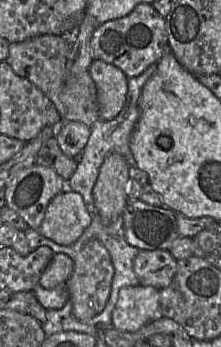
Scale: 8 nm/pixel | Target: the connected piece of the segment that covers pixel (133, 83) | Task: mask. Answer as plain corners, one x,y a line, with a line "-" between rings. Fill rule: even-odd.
154,62
140,75
128,78
126,99
119,114
109,121
104,121
98,118
98,120
95,121
95,123
90,127
90,136
84,149
82,150
82,159
77,164
76,170
72,176
68,179
68,190
78,192
82,196
90,213
95,211
92,194
93,187
98,178
100,167
108,153
119,153
124,157
130,167
137,167
135,159
130,150
130,136
140,115
138,101
142,88
151,75
155,72
156,68
157,62

